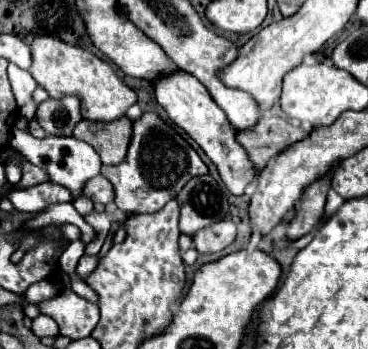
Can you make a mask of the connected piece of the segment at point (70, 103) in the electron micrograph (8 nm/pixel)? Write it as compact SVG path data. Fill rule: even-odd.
M63 96L49 98L37 106L35 118L39 126L51 136L71 136L73 128L81 120L79 98Z

